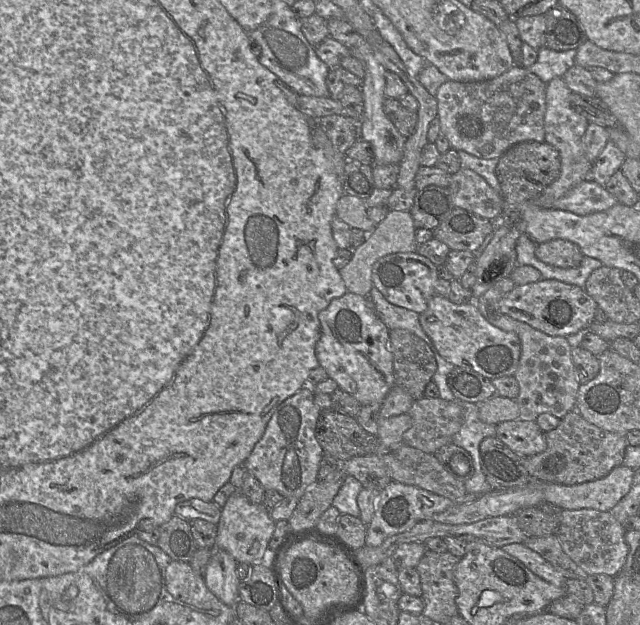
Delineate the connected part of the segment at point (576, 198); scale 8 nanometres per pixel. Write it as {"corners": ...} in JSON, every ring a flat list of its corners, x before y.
{"corners":[[587,178,556,200,553,208,588,215,605,211,617,203,617,199,605,187]]}

